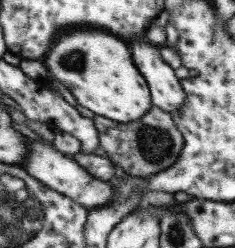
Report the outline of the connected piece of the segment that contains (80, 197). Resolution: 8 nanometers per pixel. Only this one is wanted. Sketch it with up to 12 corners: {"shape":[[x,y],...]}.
{"shape":[[30,141],[20,166],[88,211],[112,182],[92,177],[46,143]]}

